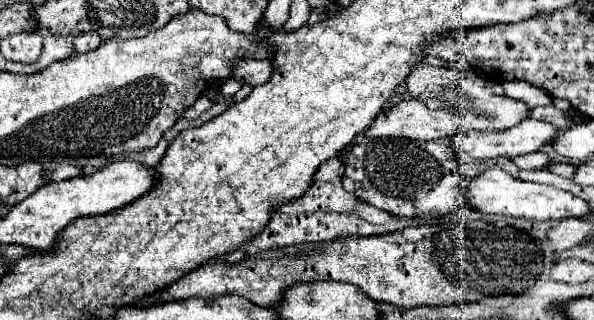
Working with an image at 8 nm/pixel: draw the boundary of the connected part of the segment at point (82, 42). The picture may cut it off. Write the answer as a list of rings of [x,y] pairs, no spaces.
[[[85,32],[85,34],[81,34],[81,36],[75,36],[75,42],[73,42],[75,52],[95,50],[95,48],[99,48],[99,44],[101,44],[101,38],[97,38],[95,32],[89,32],[89,34]]]

